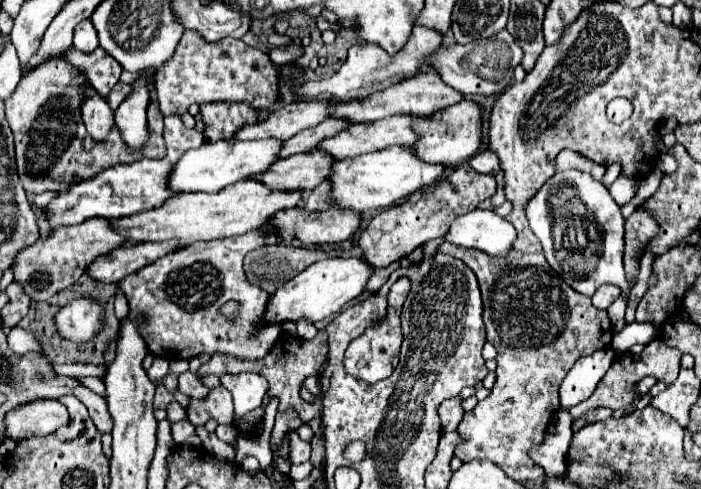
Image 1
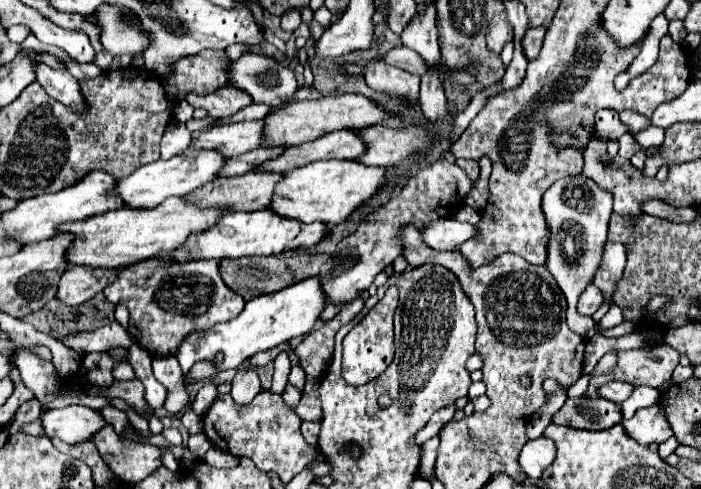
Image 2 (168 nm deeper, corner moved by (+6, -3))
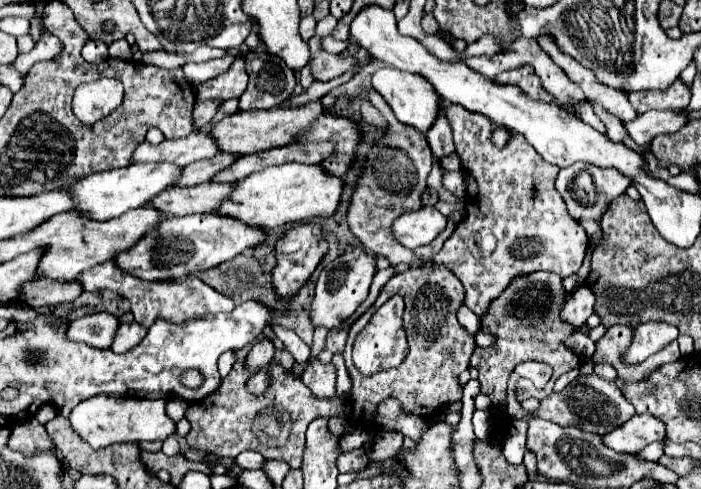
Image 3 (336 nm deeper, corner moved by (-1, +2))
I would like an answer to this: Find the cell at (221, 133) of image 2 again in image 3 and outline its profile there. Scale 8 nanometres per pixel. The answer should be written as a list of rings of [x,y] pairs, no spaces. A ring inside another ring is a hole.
[[[198,130],[186,138],[164,140],[158,146],[142,142],[136,148],[132,162],[138,162],[138,160],[142,160],[142,162],[174,162],[174,164],[188,166],[198,160],[208,160],[208,158],[216,156],[218,152],[220,152],[220,146],[214,140],[212,132]]]

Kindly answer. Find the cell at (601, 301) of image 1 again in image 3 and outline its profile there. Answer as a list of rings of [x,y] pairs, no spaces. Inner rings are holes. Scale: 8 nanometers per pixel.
[[[582,286],[566,300],[562,308],[562,320],[580,328],[580,324],[584,324],[594,314],[594,304],[596,304],[596,294],[588,286]]]

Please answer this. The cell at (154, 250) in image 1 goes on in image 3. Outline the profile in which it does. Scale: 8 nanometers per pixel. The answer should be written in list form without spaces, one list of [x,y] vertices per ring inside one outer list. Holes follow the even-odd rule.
[[[42,278],[34,284],[26,284],[22,290],[22,302],[26,302],[32,308],[40,306],[56,306],[62,302],[72,302],[76,300],[84,288],[78,280],[52,280],[52,278]]]

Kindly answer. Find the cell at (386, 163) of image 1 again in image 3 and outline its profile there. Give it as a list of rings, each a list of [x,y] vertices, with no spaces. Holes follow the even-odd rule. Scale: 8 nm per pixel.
[[[290,162],[262,172],[254,172],[236,184],[230,200],[222,204],[218,214],[238,216],[244,224],[258,224],[262,228],[276,228],[292,222],[306,222],[310,218],[330,218],[340,206],[344,178],[330,174],[320,164]]]

